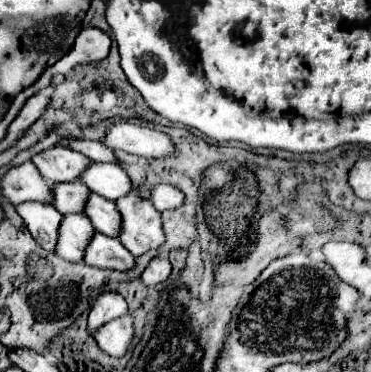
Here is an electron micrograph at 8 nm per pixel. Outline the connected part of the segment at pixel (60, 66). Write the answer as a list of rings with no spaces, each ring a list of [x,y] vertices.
[[[85,27],[81,29],[81,33],[77,35],[73,47],[69,49],[69,53],[59,59],[55,65],[47,67],[41,77],[27,89],[41,89],[47,87],[51,83],[51,75],[55,73],[69,73],[77,63],[95,63],[99,59],[105,59],[109,55],[109,47],[111,47],[111,37],[101,31],[101,29],[93,29],[93,27]]]

